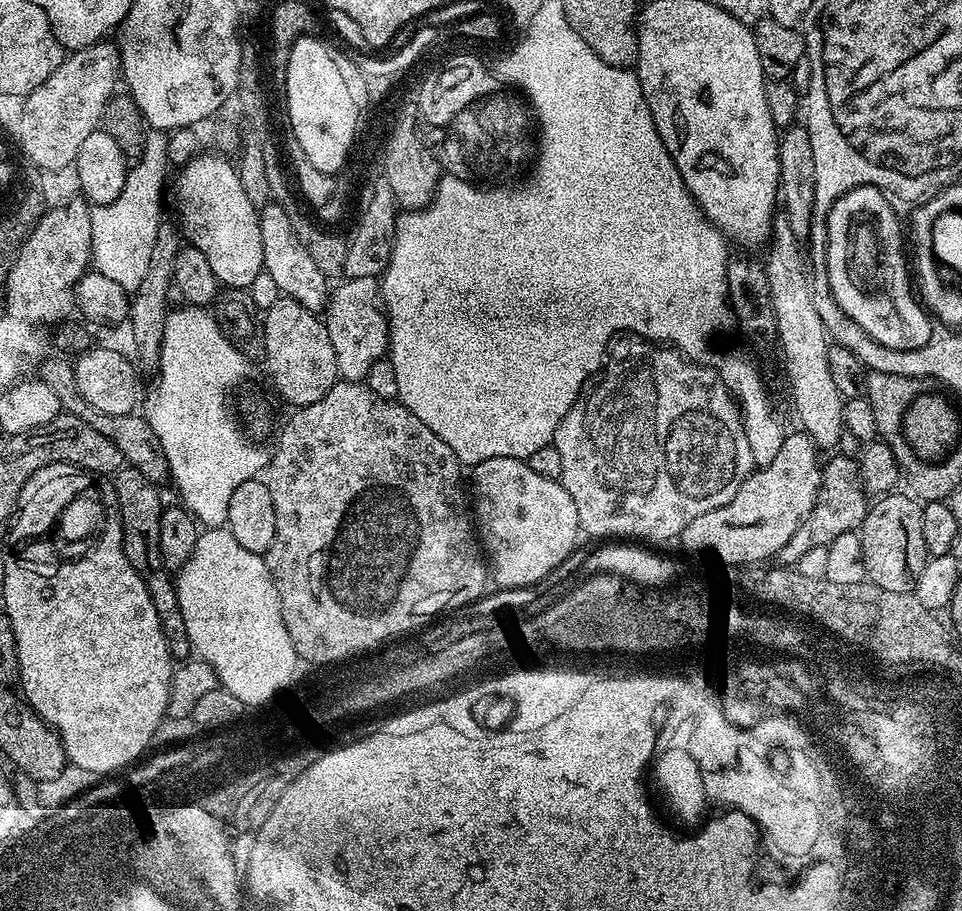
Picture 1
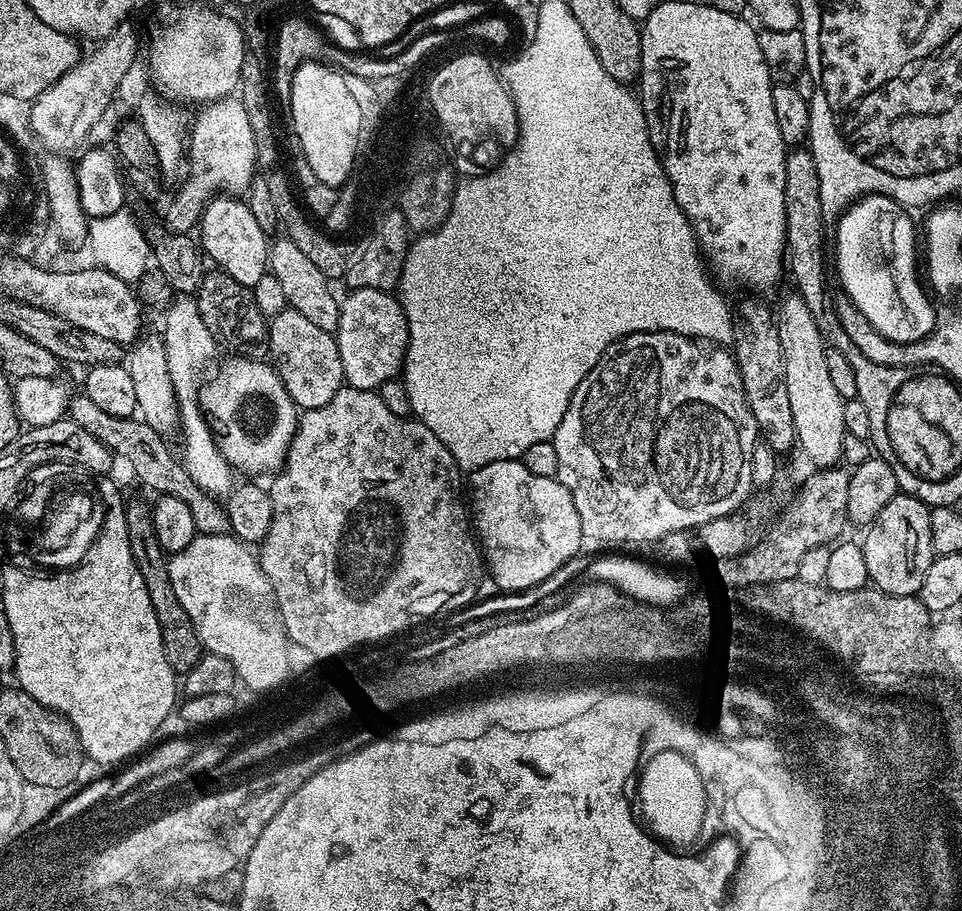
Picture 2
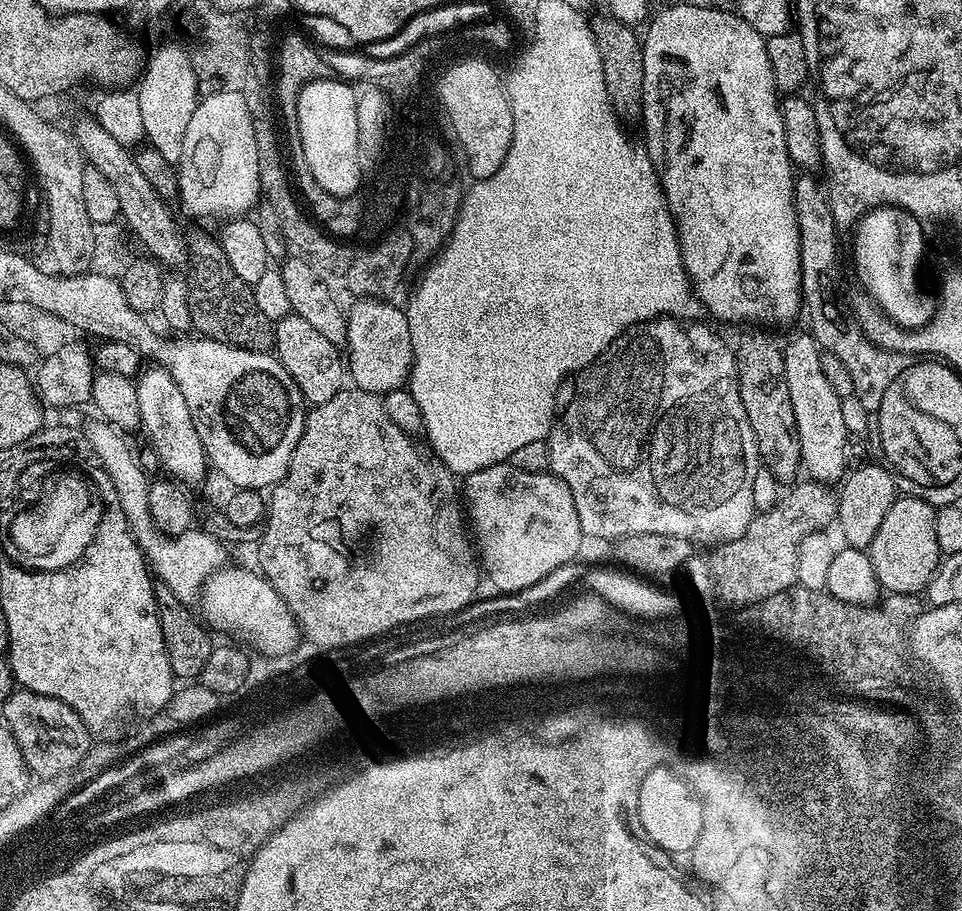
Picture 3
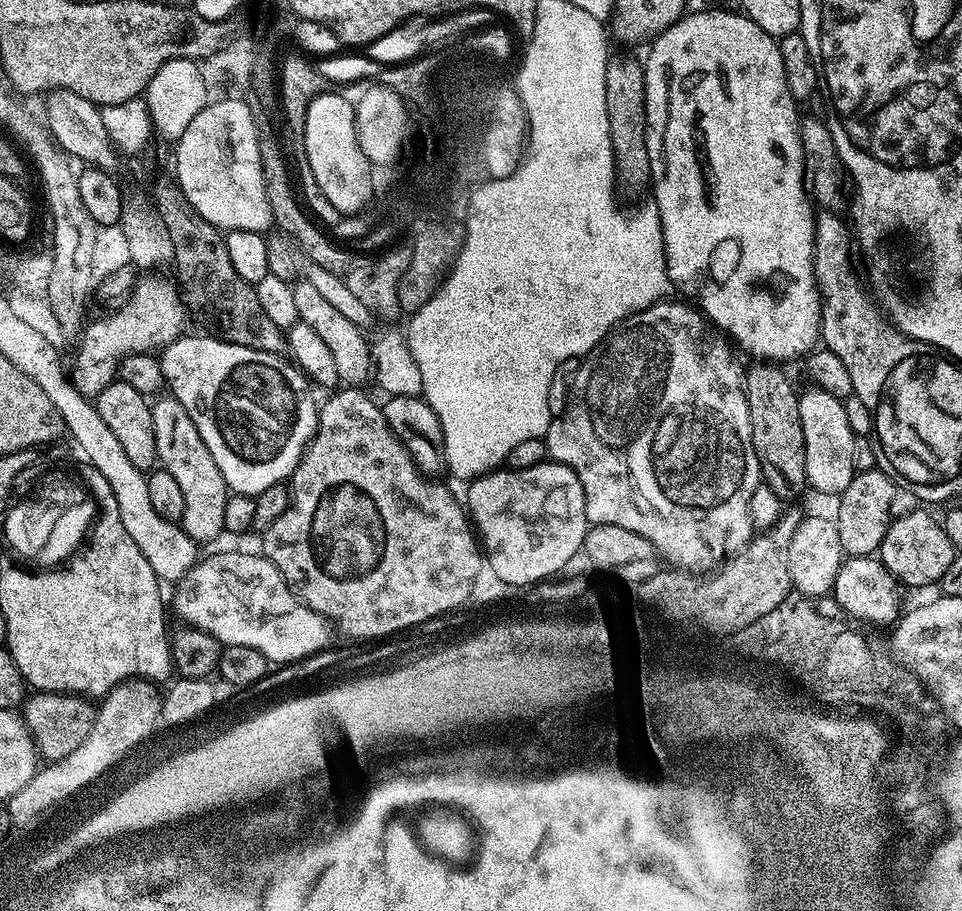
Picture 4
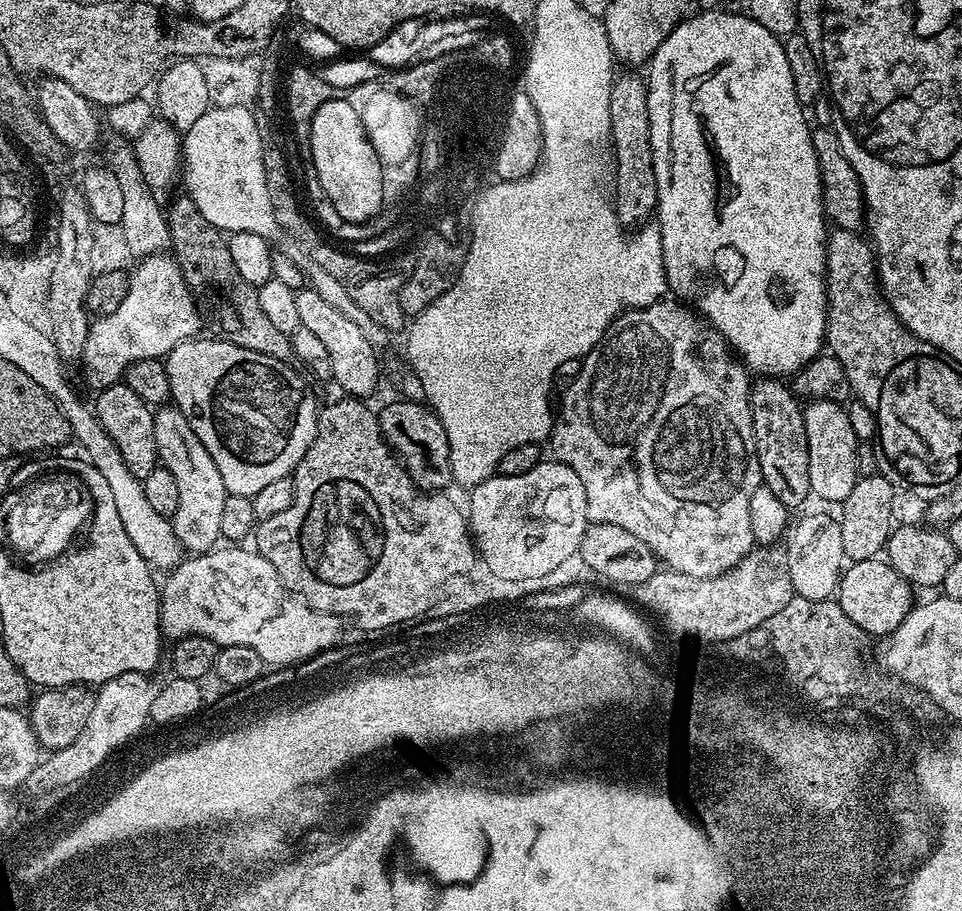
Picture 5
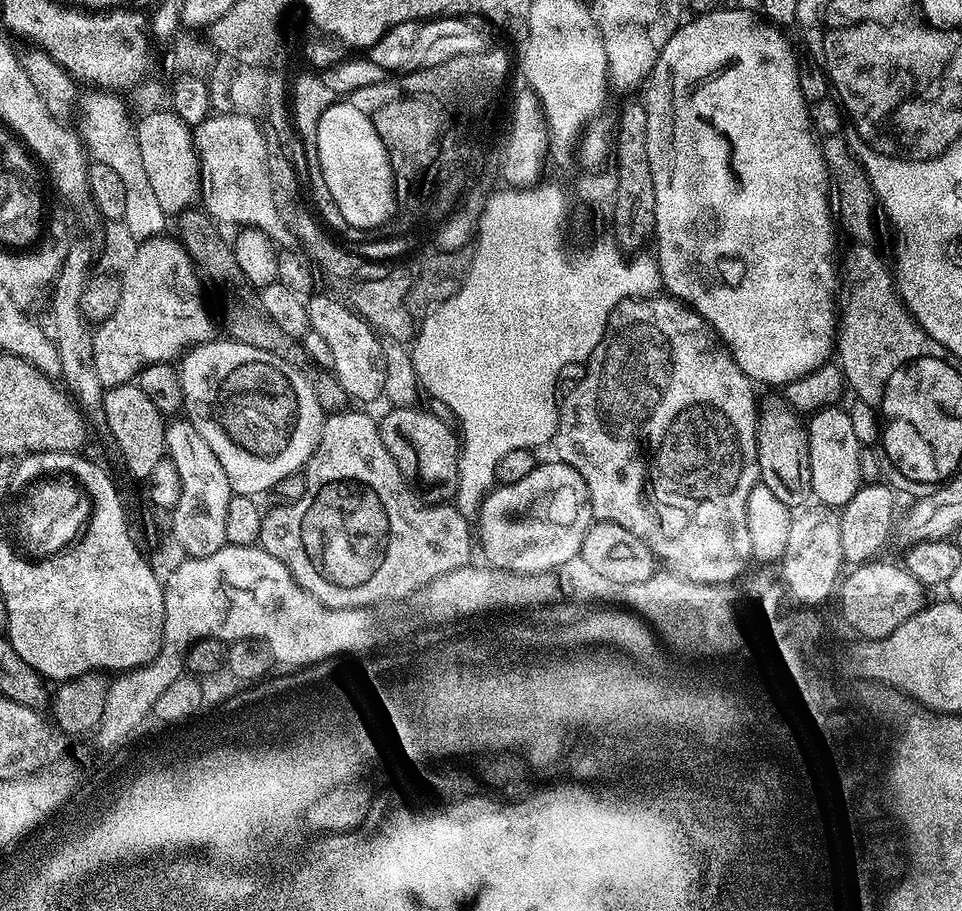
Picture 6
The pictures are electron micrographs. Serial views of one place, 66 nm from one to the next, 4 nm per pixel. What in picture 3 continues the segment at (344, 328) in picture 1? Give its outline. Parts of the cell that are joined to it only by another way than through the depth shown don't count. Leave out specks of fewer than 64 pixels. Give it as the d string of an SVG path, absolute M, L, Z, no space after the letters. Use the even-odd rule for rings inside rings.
M365 296L351 301L352 309L349 307L346 312L348 329L346 330L346 372L351 383L355 387L361 388L363 392L375 392L383 394L393 392L405 387L409 383L412 375L412 339L410 338L410 322L407 311L400 308L388 298L377 298L375 296Z

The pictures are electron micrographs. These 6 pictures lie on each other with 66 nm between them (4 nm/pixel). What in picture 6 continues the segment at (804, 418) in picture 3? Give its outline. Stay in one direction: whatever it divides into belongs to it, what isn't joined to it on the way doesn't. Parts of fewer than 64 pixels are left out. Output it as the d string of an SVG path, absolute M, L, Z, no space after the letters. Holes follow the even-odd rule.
M843 407L824 408L813 412L806 424L809 442L811 495L825 508L840 510L861 488L860 452L862 445L854 434L847 411Z

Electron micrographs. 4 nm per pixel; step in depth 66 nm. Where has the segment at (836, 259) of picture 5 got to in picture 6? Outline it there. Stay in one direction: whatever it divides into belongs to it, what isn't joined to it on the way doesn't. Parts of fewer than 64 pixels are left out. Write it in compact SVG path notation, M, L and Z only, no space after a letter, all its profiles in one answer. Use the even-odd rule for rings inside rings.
M856 242L853 248L842 260L842 280L848 283L848 297L843 297L842 311L838 316L838 335L834 345L835 355L838 357L840 371L849 389L856 391L859 399L865 400L870 407L874 407L880 400L882 384L886 372L892 370L888 358L902 358L904 350L910 350L910 358L914 358L914 340L922 344L934 342L926 330L908 312L899 292L896 291L893 273L884 265L884 260L868 248L867 243Z

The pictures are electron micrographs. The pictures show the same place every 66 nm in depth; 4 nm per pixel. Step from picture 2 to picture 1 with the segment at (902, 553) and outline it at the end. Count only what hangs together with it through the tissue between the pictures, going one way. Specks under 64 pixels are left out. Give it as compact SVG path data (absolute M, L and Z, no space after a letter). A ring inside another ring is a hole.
M881 495L869 507L866 518L859 526L862 558L864 559L864 574L874 586L882 586L882 590L912 592L915 589L918 574L922 574L924 564L930 558L926 550L926 542L922 542L922 507L911 495L896 495Z

